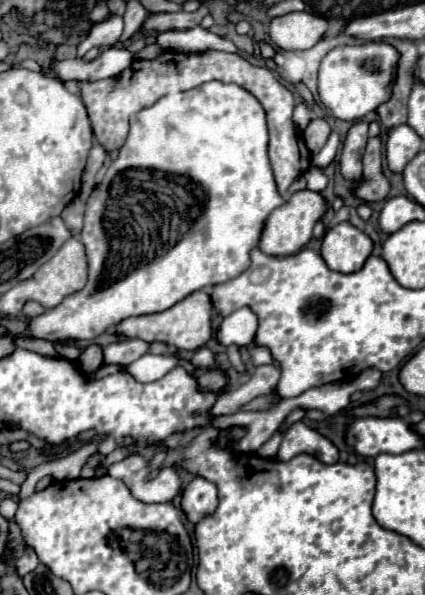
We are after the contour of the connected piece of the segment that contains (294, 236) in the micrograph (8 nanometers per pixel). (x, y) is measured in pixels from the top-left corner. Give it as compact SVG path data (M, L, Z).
M309 189L293 193L287 203L283 203L281 207L277 207L269 215L269 219L265 223L265 229L263 229L263 237L261 237L259 249L263 253L275 255L275 257L287 257L287 255L299 253L301 247L303 247L301 237L305 237L305 235L313 237L313 227L315 227L317 221L323 219L325 213L327 213L327 207L325 207L325 197L321 193L309 191Z

